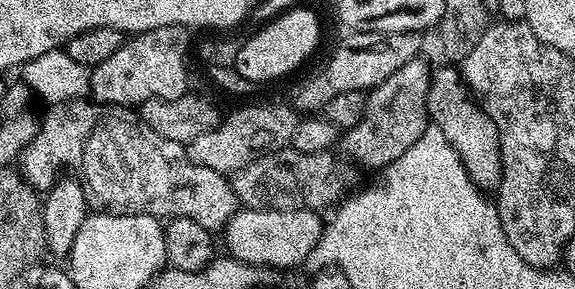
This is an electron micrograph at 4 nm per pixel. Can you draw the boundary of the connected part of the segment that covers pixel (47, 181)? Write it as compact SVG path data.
M79 99L51 106L47 112L49 113L43 114L40 129L36 132L36 138L24 148L24 152L18 158L18 172L26 178L28 184L33 189L37 191L51 189L52 182L57 180L58 177L56 169L64 169L69 165L73 169L69 170L78 178L80 186L84 188L84 193L88 196L89 206L93 210L102 213L113 213L114 215L146 215L148 213L151 217L159 217L161 219L185 217L186 219L194 219L194 223L198 223L210 231L220 231L223 230L224 224L238 211L238 202L232 190L232 182L225 174L218 171L210 171L210 167L198 167L198 163L194 163L188 157L187 148L181 142L162 139L162 135L158 135L158 131L150 131L150 127L146 127L146 123L140 120L139 116L131 108L118 105L96 104L88 99Z

